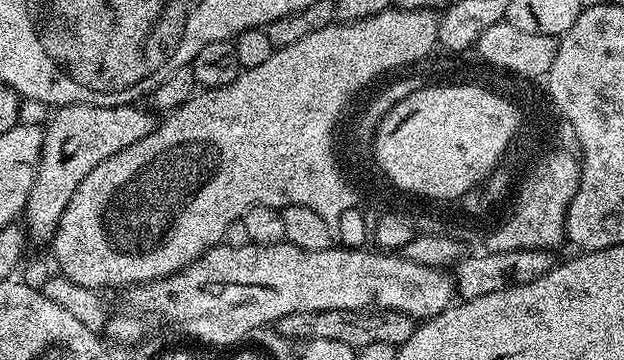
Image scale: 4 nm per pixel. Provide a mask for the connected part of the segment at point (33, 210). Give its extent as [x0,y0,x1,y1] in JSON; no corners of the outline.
[22,103,157,244]

